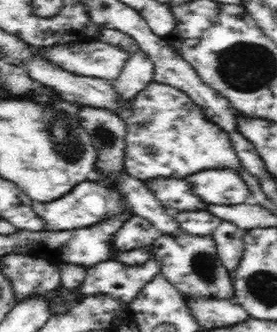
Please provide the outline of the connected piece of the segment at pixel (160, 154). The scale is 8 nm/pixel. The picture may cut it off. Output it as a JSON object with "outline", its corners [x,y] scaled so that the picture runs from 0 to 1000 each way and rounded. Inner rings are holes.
{"outline":[[[545,247],[469,319],[473,334],[448,355],[458,380],[448,503],[462,527],[527,548],[563,533],[657,539],[744,509],[834,509],[863,521],[870,491],[827,407],[758,367],[671,280]]]}

